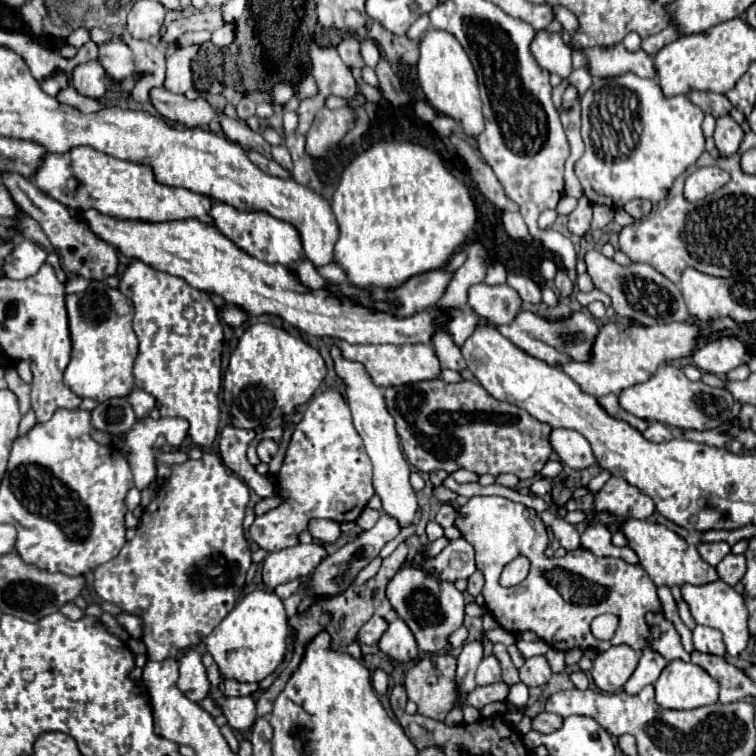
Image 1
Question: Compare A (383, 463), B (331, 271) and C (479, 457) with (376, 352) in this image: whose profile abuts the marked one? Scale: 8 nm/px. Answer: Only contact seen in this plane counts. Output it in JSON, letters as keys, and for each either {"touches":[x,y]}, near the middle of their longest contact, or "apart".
{"A":{"touches":[359,363]},"B":"apart","C":{"touches":[411,382]}}

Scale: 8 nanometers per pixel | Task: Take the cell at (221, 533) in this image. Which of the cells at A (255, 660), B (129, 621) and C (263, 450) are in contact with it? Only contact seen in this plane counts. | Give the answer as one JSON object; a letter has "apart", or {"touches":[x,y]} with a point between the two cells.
{"A":{"touches":[225,616]},"B":{"touches":[141,619]},"C":"apart"}

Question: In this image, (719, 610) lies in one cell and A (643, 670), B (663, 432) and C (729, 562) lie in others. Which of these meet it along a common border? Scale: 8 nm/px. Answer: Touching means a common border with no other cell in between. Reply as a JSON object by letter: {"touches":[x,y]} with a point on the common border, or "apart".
{"A":"apart","B":"apart","C":{"touches":[725,582]}}

